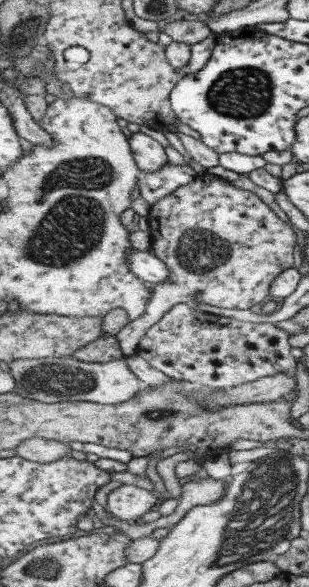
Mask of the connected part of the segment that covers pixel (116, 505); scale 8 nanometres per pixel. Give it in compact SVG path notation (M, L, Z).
M123 484L110 491L107 496L108 515L111 521L138 523L141 516L150 512L150 509L156 509L161 501L155 491Z

